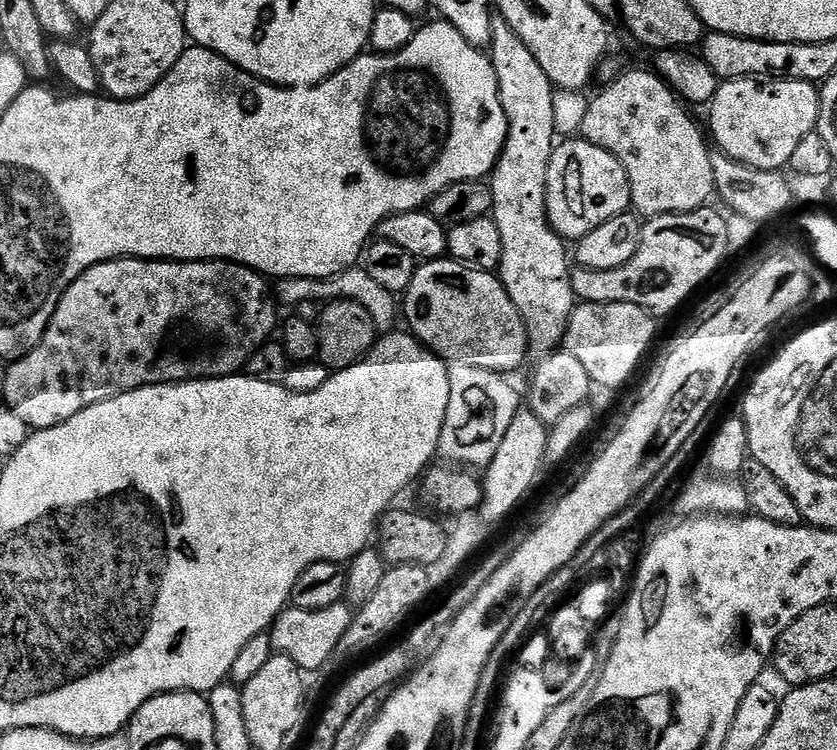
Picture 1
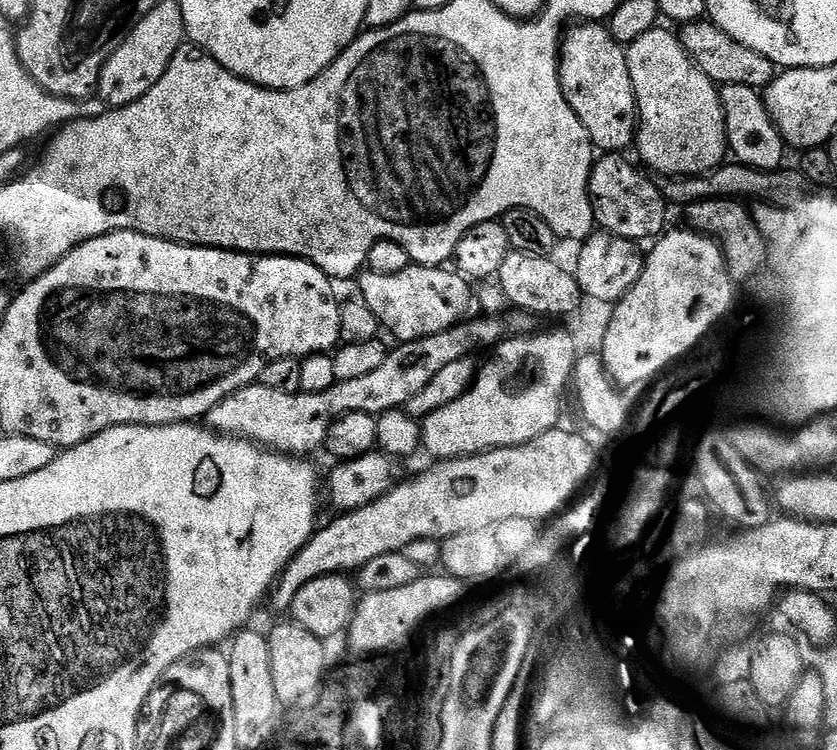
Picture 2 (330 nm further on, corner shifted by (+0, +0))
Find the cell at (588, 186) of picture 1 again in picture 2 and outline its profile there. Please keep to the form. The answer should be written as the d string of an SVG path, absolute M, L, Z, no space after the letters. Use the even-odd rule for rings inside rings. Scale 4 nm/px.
M604 154L593 163L592 173L588 177L588 196L592 199L596 224L603 231L641 242L663 222L666 201L659 187L651 184L639 167L636 169L634 165L627 164L624 158L620 154Z

